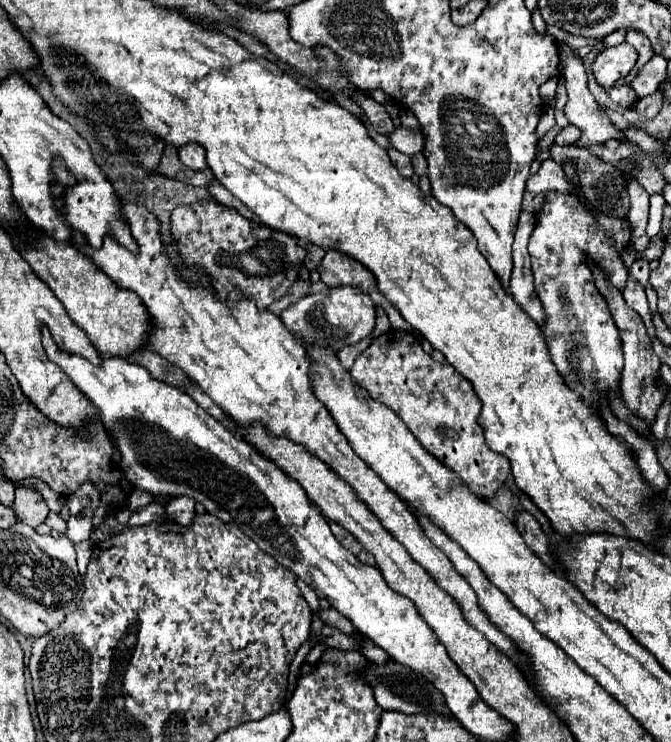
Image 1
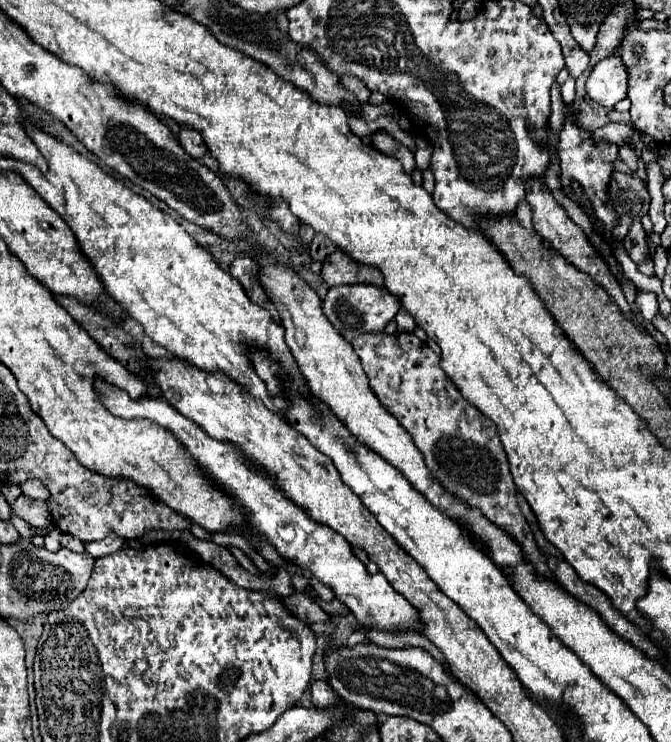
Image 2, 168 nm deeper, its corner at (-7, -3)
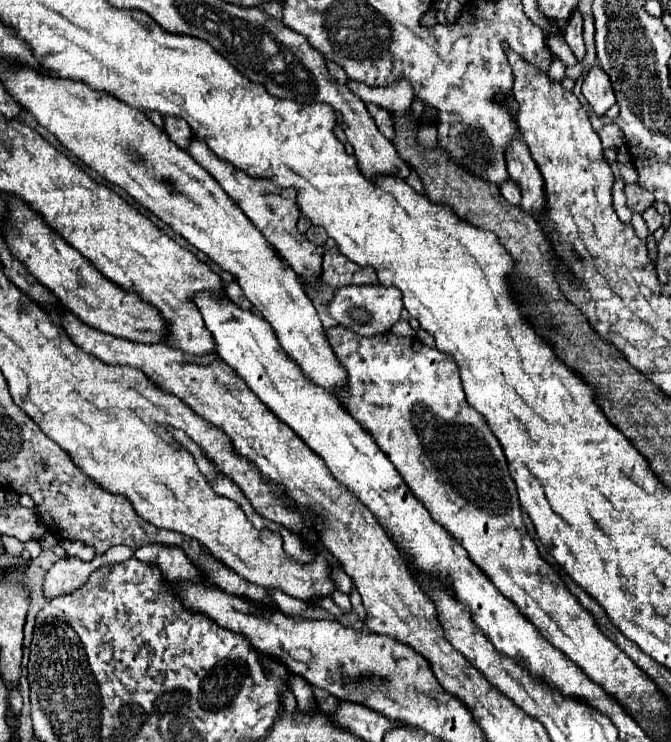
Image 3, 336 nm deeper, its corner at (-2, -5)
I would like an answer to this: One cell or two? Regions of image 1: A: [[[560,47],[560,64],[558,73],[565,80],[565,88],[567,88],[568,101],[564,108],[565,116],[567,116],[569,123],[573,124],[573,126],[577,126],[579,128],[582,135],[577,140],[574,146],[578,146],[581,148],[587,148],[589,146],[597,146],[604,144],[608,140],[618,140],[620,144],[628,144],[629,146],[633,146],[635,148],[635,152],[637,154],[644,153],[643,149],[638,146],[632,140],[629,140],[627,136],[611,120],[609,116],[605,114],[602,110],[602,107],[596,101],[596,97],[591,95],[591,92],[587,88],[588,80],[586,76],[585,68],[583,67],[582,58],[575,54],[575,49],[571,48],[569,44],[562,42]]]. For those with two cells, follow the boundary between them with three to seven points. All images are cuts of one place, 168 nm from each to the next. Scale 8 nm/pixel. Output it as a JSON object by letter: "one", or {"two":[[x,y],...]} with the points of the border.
{"A":"one"}

